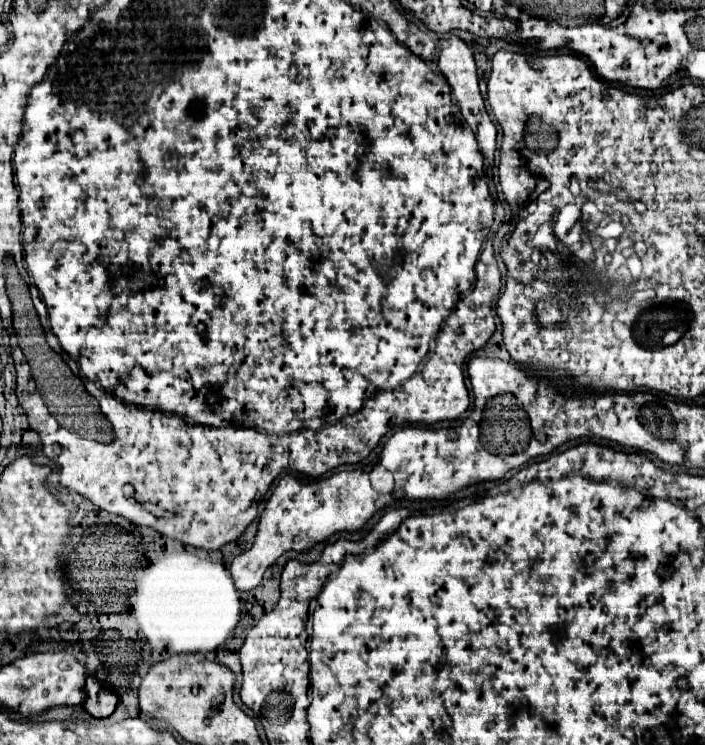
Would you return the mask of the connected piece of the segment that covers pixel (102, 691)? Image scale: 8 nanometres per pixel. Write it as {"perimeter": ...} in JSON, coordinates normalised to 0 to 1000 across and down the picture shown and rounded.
{"perimeter":[[[136,918],[133,926],[125,926],[125,937],[119,942],[122,956],[128,956],[136,964],[150,964],[165,953],[167,934],[153,923],[153,918]]]}

